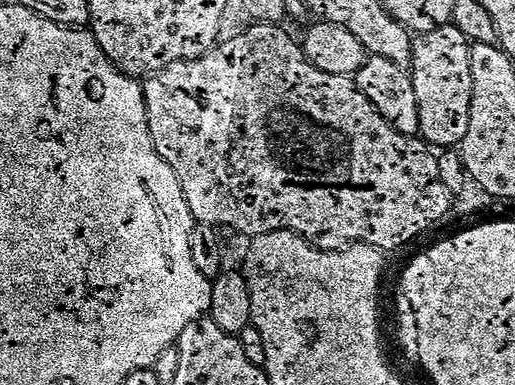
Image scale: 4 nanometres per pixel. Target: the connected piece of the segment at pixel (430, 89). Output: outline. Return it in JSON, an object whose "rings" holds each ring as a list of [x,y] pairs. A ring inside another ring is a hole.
{"rings":[[[453,23],[417,35],[412,41],[410,71],[414,82],[414,94],[418,94],[419,135],[433,149],[455,149],[466,138],[466,132],[470,127],[471,98],[474,90],[474,78],[471,77],[471,50],[472,44],[466,38],[466,34],[462,34],[462,30],[458,30]]]}

